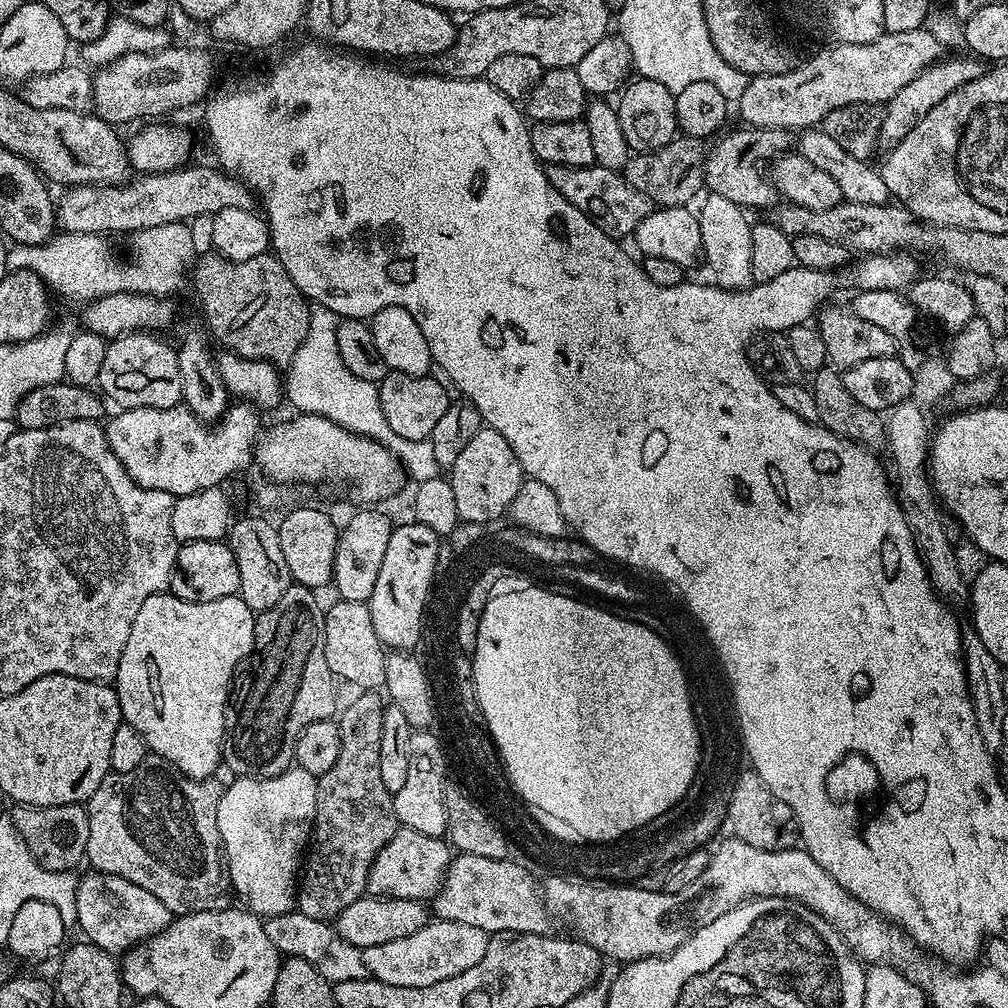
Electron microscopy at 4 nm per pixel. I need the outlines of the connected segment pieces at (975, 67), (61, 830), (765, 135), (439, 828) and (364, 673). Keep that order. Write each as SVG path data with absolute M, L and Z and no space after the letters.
M964 54L961 60L948 59L941 58L926 70L922 70L922 74L914 78L914 82L902 86L902 90L898 90L898 94L894 94L894 98L890 98L888 103L883 105L880 144L886 146L885 149L891 150L898 142L902 142L902 138L906 138L906 134L910 134L910 130L914 130L914 126L918 126L918 122L922 122L922 118L926 118L926 114L930 114L930 110L938 106L938 102L942 102L942 98L946 98L946 94L954 94L954 90L966 86L966 82L974 82L974 78L986 71L985 65L971 54Z
M16 804L13 809L10 819L17 834L23 838L30 854L34 854L43 868L51 872L66 872L79 869L79 864L85 863L90 842L90 818L84 804Z
M740 126L737 132L723 136L719 137L720 145L713 152L711 149L707 153L704 162L704 182L707 191L711 194L722 194L722 198L730 198L730 202L745 210L771 209L777 203L778 191L768 171L777 156L789 151L789 129Z
M432 730L413 731L410 738L410 767L408 768L406 783L402 790L393 792L394 814L397 825L418 830L418 834L430 834L431 836L444 836L448 830L446 818L446 784L448 780L448 753L443 739L435 736Z
M337 599L336 604L327 605L324 613L324 645L326 666L330 666L337 681L345 680L356 690L380 690L386 678L386 648L380 643L365 602Z

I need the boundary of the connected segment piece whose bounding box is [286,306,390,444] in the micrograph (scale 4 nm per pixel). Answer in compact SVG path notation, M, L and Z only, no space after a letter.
M319 306L312 308L310 330L306 330L306 338L302 346L298 346L298 354L294 354L291 363L286 366L287 403L289 400L297 413L309 412L330 418L330 422L338 422L338 426L354 434L369 436L371 440L384 444L384 436L380 436L380 432L390 428L390 422L386 422L386 414L382 414L380 389L346 370L338 354L337 323L338 317L330 309Z

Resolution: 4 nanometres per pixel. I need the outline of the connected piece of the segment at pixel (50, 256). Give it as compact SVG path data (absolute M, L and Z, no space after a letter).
M181 222L178 224L167 224L166 226L150 226L150 230L142 230L141 232L135 233L131 237L132 240L132 264L119 264L118 261L112 257L112 252L108 249L108 244L103 235L97 234L95 232L66 232L61 231L59 234L53 235L51 240L48 240L45 244L12 244L11 247L8 248L8 263L11 265L13 269L17 268L26 268L30 272L37 272L39 274L40 279L44 281L45 284L48 285L49 289L53 293L61 292L62 295L65 296L68 300L73 300L77 306L83 306L89 304L90 301L98 299L100 296L109 296L110 294L118 294L119 292L138 292L141 296L167 296L171 297L172 292L176 292L180 288L180 283L185 283L186 273L189 271L190 265L194 260L194 253L191 248L191 240L190 240L190 230L189 225L187 223Z

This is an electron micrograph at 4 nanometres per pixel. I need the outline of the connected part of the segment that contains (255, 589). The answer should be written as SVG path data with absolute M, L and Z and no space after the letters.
M244 516L241 520L239 517L229 528L226 543L232 549L234 562L238 562L240 600L246 602L246 606L250 606L254 613L270 610L270 606L275 606L294 583L290 566L286 566L286 557L282 555L279 527L260 516Z

